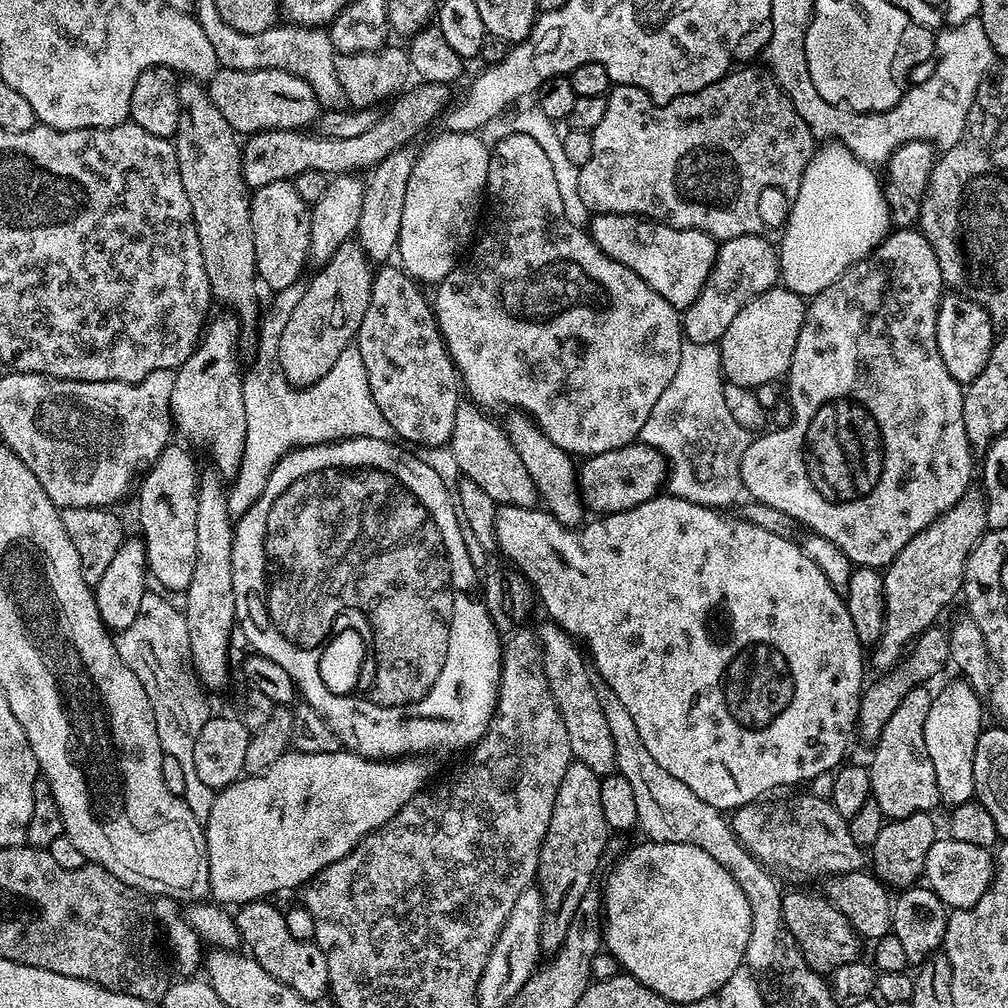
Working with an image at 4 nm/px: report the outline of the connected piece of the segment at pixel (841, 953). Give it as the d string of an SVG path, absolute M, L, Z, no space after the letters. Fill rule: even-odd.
M788 892L782 896L782 918L790 930L801 954L815 972L831 974L842 966L852 963L861 955L861 937L857 935L850 922L823 895L811 896L808 892Z

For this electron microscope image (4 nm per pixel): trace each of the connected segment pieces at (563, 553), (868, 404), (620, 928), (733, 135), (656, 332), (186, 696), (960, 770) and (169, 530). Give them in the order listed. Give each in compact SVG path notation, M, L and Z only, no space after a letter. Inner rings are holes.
M657 494L652 499L642 502L625 512L609 512L601 515L597 519L600 521L597 522L596 529L585 538L583 544L575 536L577 533L573 529L565 528L563 524L558 523L543 507L523 508L513 504L502 504L496 510L496 548L512 563L509 565L515 566L520 575L528 581L529 585L534 589L535 595L536 592L540 595L540 600L544 603L545 610L548 611L547 619L563 628L569 636L573 638L581 636L584 639L585 645L583 644L583 647L586 652L586 647L588 647L589 653L587 652L587 655L590 660L590 655L592 655L592 660L596 663L595 671L608 683L610 690L614 690L614 694L618 694L618 702L622 702L622 706L626 706L630 718L634 718L634 726L638 726L638 734L642 738L646 750L650 750L654 762L658 762L658 766L662 766L662 770L666 770L669 774L674 774L674 778L678 778L678 782L690 786L690 790L694 790L694 794L698 794L698 798L702 798L702 802L721 810L735 810L744 804L755 804L761 798L767 797L764 795L771 788L784 788L787 784L800 784L803 780L812 780L815 776L822 775L823 772L829 771L828 773L831 773L845 759L843 756L848 752L848 743L854 740L856 715L860 709L860 694L866 684L866 679L864 680L864 652L866 652L866 648L865 645L861 644L858 634L854 634L854 622L848 613L845 597L838 595L834 590L834 586L830 586L830 582L826 582L826 574L822 574L822 570L818 570L818 566L814 566L814 562L810 562L810 558L806 558L803 547L795 539L787 540L778 534L770 534L770 530L762 530L762 526L754 526L743 518L727 520L726 517L719 516L719 514L721 513L715 507L684 501L682 498L671 494Z
M913 230L889 231L885 240L878 245L865 260L851 264L826 290L807 301L804 310L802 330L798 334L798 342L794 346L792 365L786 373L786 400L792 403L792 425L780 428L777 432L771 430L757 435L751 441L749 448L742 456L740 478L743 491L757 504L774 506L774 510L782 510L782 514L790 514L797 525L808 527L809 533L830 538L846 558L852 560L853 565L861 568L887 569L893 558L899 554L924 528L928 528L938 517L951 510L960 499L970 491L968 483L972 480L972 455L974 449L968 443L966 422L962 418L964 405L964 388L946 370L946 362L942 362L942 354L938 354L938 310L945 295L942 270L938 270L938 258L924 237L923 232Z
M643 843L619 857L608 885L602 888L602 940L627 975L654 994L687 1006L717 992L745 963L750 902L746 902L742 886L706 850L689 844Z
M740 68L729 71L718 82L706 86L697 92L691 92L685 96L676 96L665 104L655 104L651 96L648 96L638 86L633 84L617 84L607 93L606 114L602 114L602 122L593 128L591 136L593 140L593 154L585 165L580 166L578 178L578 190L582 194L582 202L593 213L617 212L623 216L638 216L647 218L653 222L669 224L671 228L696 228L700 232L707 232L713 240L723 242L739 236L755 236L760 229L760 195L767 188L781 188L788 194L794 194L802 182L802 174L806 170L808 161L814 155L814 137L810 126L802 122L798 110L790 102L790 98L779 88L771 75L759 72L756 68Z
M509 131L508 136L504 136L495 145L490 148L490 166L488 167L488 187L486 189L486 220L488 216L488 225L479 233L478 239L471 245L470 253L472 257L468 261L457 263L456 269L450 274L446 274L446 278L435 285L436 300L434 296L434 311L436 314L436 325L440 327L440 333L444 335L444 345L448 348L448 355L452 358L452 363L456 366L459 379L462 381L463 387L466 389L473 401L477 405L484 404L512 404L513 409L519 410L532 417L536 421L538 427L544 431L546 438L550 438L550 442L554 442L554 446L561 448L563 452L571 454L576 458L587 458L589 456L597 456L603 452L610 450L618 450L622 446L633 443L639 437L640 431L650 417L650 412L654 408L654 404L661 397L662 392L666 390L666 386L674 379L677 373L678 362L681 361L682 346L685 344L684 333L682 331L682 316L674 306L670 306L670 302L666 302L666 298L662 298L662 294L658 294L642 278L638 278L638 274L634 274L634 270L630 270L622 262L614 262L601 248L592 241L591 235L585 229L574 226L574 222L570 222L570 218L566 218L566 210L562 210L562 194L558 194L558 182L554 178L554 166L550 166L550 158L546 158L546 150L542 150L542 146L538 146L538 142L534 142L534 138L530 138L526 134L518 134Z
M152 590L145 591L138 618L128 628L121 629L115 641L119 656L137 675L150 698L160 748L165 755L177 758L186 774L186 790L182 799L196 818L201 822L207 821L216 792L206 786L194 771L194 741L212 715L212 709L188 663L189 631L183 611Z
M956 678L953 684L948 684L939 693L938 691L932 697L932 706L930 708L930 714L926 716L926 726L924 727L924 737L926 738L926 754L930 754L930 762L934 762L934 778L938 778L938 794L941 801L948 806L955 806L957 804L965 804L970 799L973 799L976 794L976 787L974 786L974 750L978 746L978 738L982 731L982 723L980 719L983 718L984 712L980 709L980 700L978 697L977 689L973 688L971 684L965 682L963 679Z
M172 442L162 450L158 459L151 461L143 476L144 481L140 484L140 528L144 531L142 539L151 579L172 592L183 594L188 591L190 578L194 578L198 467L186 449Z

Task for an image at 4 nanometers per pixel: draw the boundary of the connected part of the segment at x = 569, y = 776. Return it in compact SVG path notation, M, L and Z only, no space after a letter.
M568 765L566 774L562 774L562 786L558 786L558 794L554 798L554 810L550 814L550 826L546 830L546 838L540 847L540 861L536 867L535 883L540 889L544 902L544 917L540 926L541 953L557 952L566 938L566 930L570 930L570 922L578 910L578 902L587 892L593 891L592 875L600 862L600 855L605 855L610 839L610 829L606 818L602 818L602 802L600 801L600 777L590 770L590 766Z

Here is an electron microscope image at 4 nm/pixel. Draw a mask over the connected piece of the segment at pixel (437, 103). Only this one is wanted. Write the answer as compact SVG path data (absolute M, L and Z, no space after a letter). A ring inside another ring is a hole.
M417 83L417 88L409 87L400 93L391 101L388 113L381 115L374 122L374 126L370 126L370 130L364 131L363 134L357 134L354 138L334 138L333 136L321 136L309 133L304 130L277 130L275 132L258 132L249 135L242 144L242 155L244 158L244 180L247 182L249 189L255 190L262 186L270 186L270 182L278 182L279 180L295 181L298 174L302 174L306 170L318 170L319 172L327 172L329 174L360 174L365 170L371 170L376 165L382 163L392 152L411 145L411 140L419 134L423 128L428 128L432 123L439 121L445 115L446 109L449 107L450 101L453 99L453 89L446 84L426 84Z

